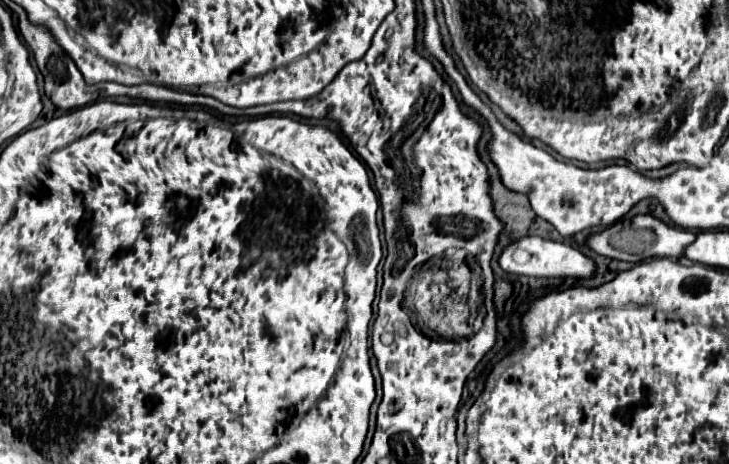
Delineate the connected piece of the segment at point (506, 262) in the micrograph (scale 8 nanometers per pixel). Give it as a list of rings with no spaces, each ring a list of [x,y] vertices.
[[[523,237],[521,241],[511,243],[499,259],[499,265],[507,273],[515,275],[527,275],[527,277],[577,277],[577,279],[589,279],[595,275],[597,265],[593,259],[583,255],[581,251],[557,243],[557,241],[547,241],[541,237]]]

